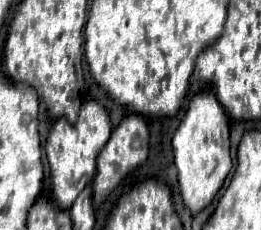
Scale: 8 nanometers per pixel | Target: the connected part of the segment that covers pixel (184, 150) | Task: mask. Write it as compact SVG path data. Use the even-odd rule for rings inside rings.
M211 92L195 94L173 136L175 166L179 170L179 190L185 206L193 214L203 210L223 186L223 180L231 170L229 146L229 118L227 114L223 114L223 106L219 106L219 100Z

